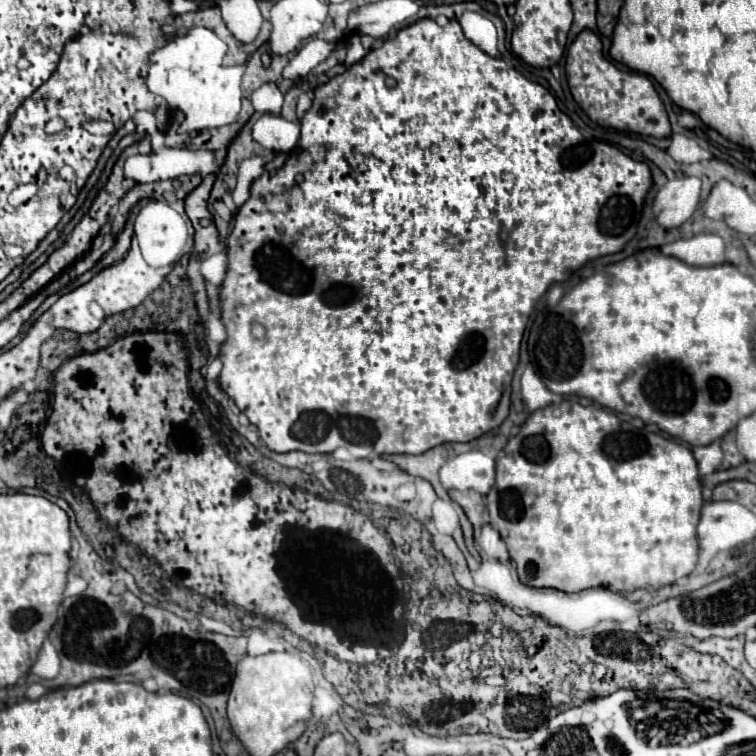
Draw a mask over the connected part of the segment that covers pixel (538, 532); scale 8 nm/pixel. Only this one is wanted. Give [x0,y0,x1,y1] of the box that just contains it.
[486,400,702,601]

